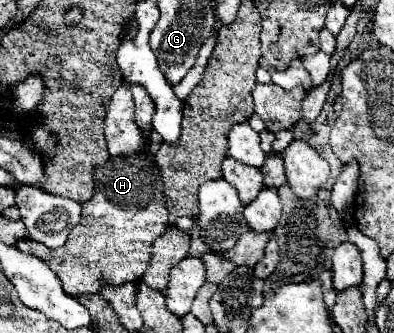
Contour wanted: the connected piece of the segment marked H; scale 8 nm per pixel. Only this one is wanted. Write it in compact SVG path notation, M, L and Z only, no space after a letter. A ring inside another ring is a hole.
M123 156L109 160L103 168L95 170L95 176L95 194L83 204L81 220L61 248L53 250L31 238L17 244L21 252L45 260L59 276L63 290L71 296L81 296L85 292L95 294L101 286L101 278L113 284L141 280L151 262L153 242L169 226L161 172L149 156Z

